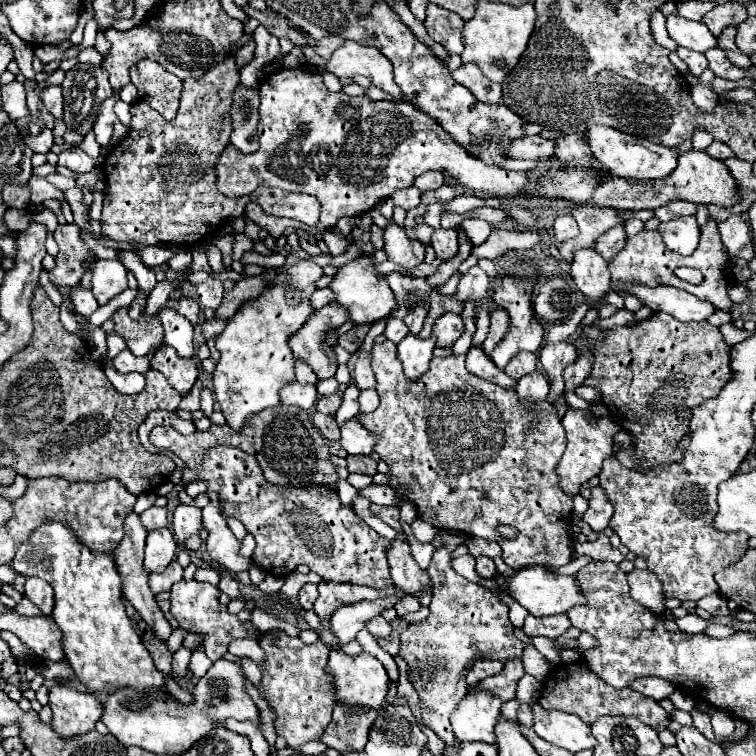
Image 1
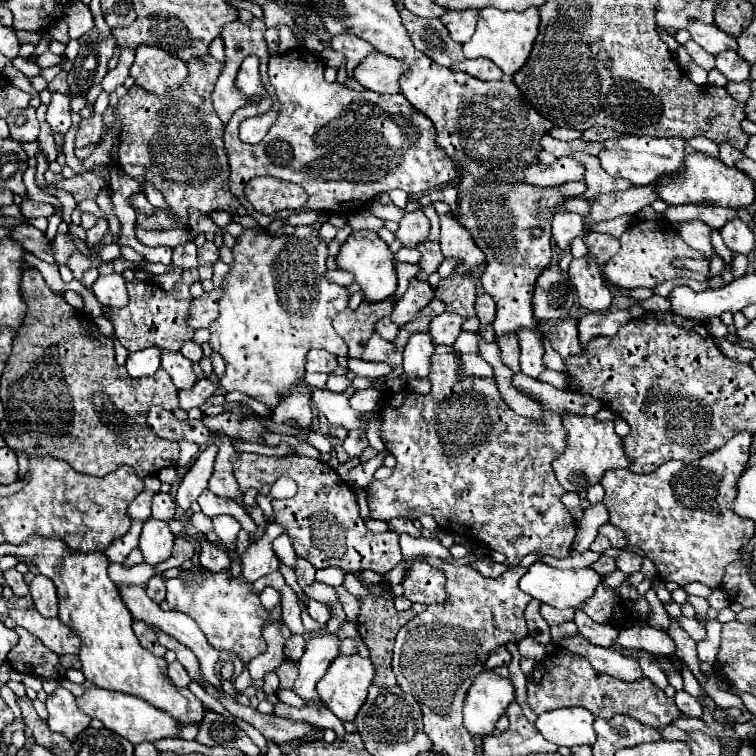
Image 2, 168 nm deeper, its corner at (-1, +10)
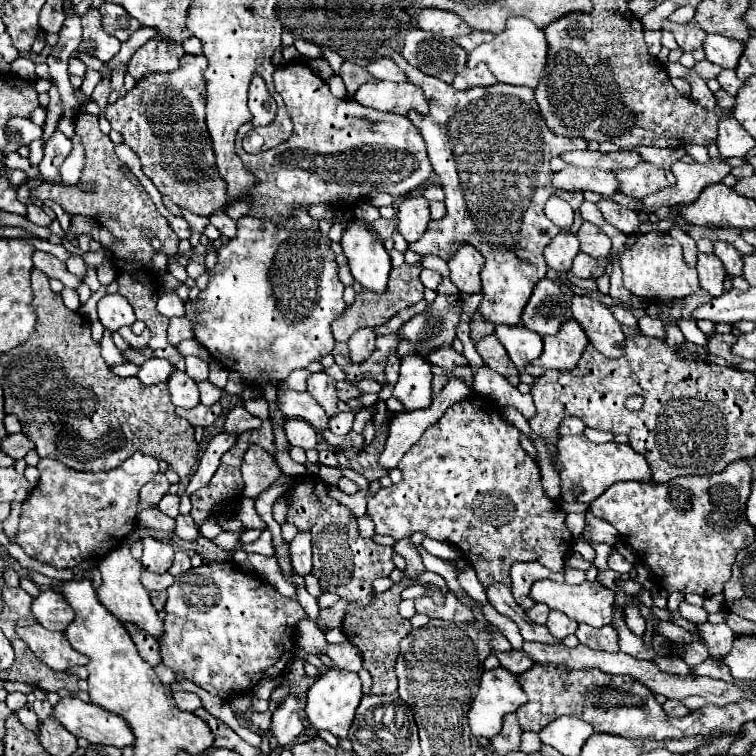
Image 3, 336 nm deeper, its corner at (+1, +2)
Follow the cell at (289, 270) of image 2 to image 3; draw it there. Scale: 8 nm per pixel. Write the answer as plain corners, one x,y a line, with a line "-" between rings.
291,210
291,218
287,222
281,222
281,224
273,224
273,222
267,222
267,220
259,220
259,218
253,218
253,216
243,216
237,220
237,236
233,240
229,240
229,244
225,244
219,252
217,252
217,264
213,268
213,274
209,276
209,284
205,290
199,292
199,300
197,300
197,312
195,312
195,324
193,324
193,334
195,334
195,340
205,346
209,350
209,354
217,360
221,360
227,368
231,370
237,370
243,380
247,382
249,388
243,390
241,398
243,400
255,400
255,398
261,398
261,386
265,382
259,382
257,378
263,374
263,372
269,372
271,378
269,382
277,384
281,380
285,380
293,370
297,368
307,368
311,362
315,360
321,360
325,354
329,354
335,346
335,338
331,334
331,322
345,310
345,302
343,302
343,284
337,276
337,262
335,262
335,254
331,250
331,240
327,236
323,236
319,232
319,226
317,222
309,216
307,210

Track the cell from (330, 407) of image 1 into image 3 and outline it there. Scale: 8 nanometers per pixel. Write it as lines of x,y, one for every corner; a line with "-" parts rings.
343,380
343,382
337,382
337,394
339,394
339,400
347,402
351,398
357,398
361,392
359,392
359,388
355,384

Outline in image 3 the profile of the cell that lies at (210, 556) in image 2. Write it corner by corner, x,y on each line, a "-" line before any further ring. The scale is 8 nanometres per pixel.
179,514
175,518
175,534
179,538
183,538
183,540
195,540
197,538
199,530
195,528
195,522
193,522
193,518
189,514
185,514
185,516

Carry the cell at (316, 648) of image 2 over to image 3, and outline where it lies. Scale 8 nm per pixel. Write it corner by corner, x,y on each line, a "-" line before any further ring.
287,696
283,706
273,712
273,722
269,732
275,736
279,746
289,746
295,736
303,730
303,722
299,718
299,700
295,696

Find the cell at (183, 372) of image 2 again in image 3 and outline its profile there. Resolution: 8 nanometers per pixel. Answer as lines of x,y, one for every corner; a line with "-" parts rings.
175,370
167,382
169,386
169,394
171,394
171,402
175,406
181,408
195,408
199,404
199,390
197,390
197,382
193,378
189,378
185,372

